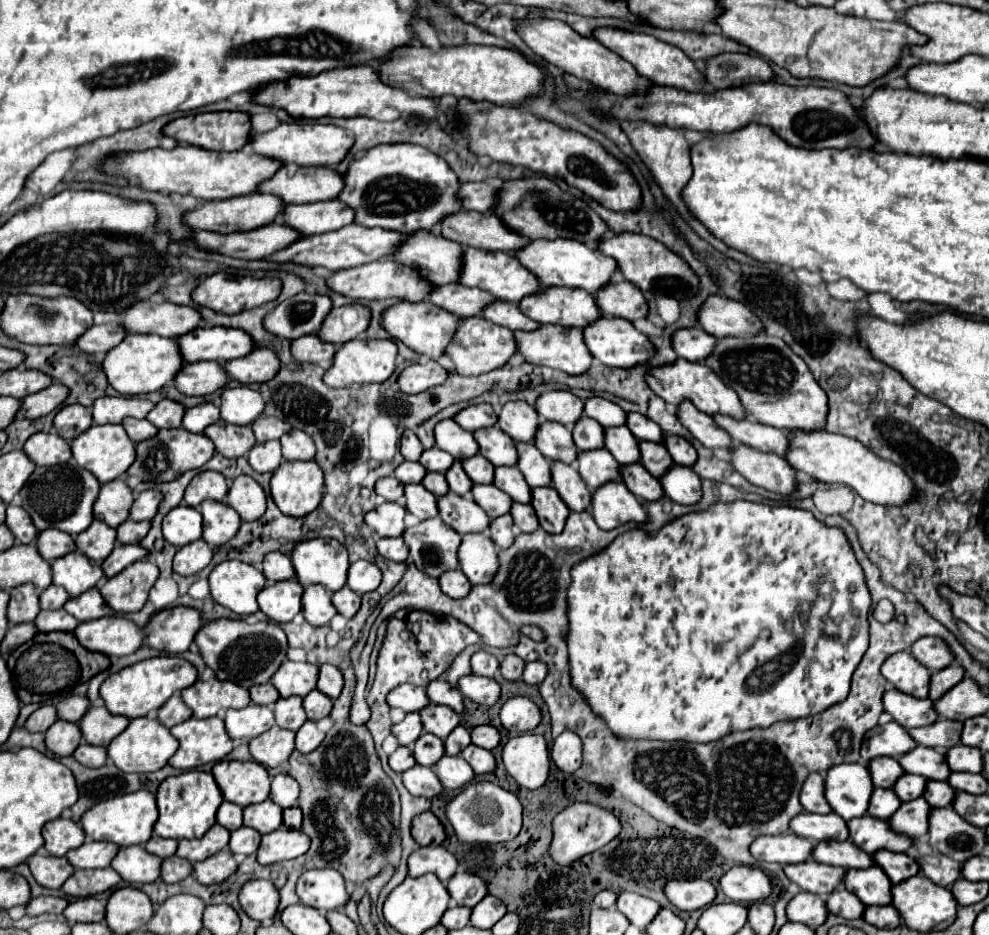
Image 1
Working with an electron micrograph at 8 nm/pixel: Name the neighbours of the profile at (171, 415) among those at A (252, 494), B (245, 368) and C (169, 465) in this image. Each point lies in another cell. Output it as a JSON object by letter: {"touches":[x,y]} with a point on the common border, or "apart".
{"A":"apart","B":"apart","C":{"touches":[169,428]}}

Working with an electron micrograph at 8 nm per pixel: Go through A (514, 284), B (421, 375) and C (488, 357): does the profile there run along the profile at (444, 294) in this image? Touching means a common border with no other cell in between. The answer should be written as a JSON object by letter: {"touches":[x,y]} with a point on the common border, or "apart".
{"A":{"touches":[479,288]},"B":"apart","C":{"touches":[470,316]}}

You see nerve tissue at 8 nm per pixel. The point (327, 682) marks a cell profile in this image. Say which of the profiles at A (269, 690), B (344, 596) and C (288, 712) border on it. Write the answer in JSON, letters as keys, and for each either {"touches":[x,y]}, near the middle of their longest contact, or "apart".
{"A":"apart","B":"apart","C":"apart"}

